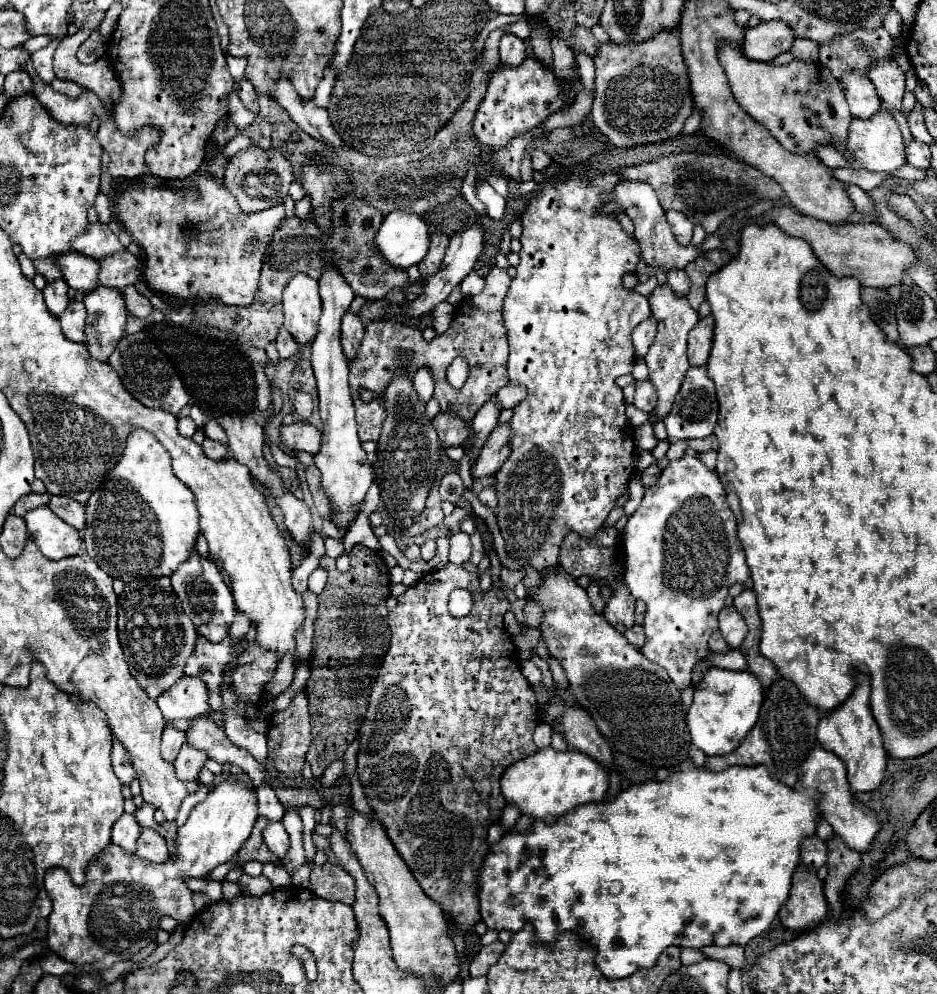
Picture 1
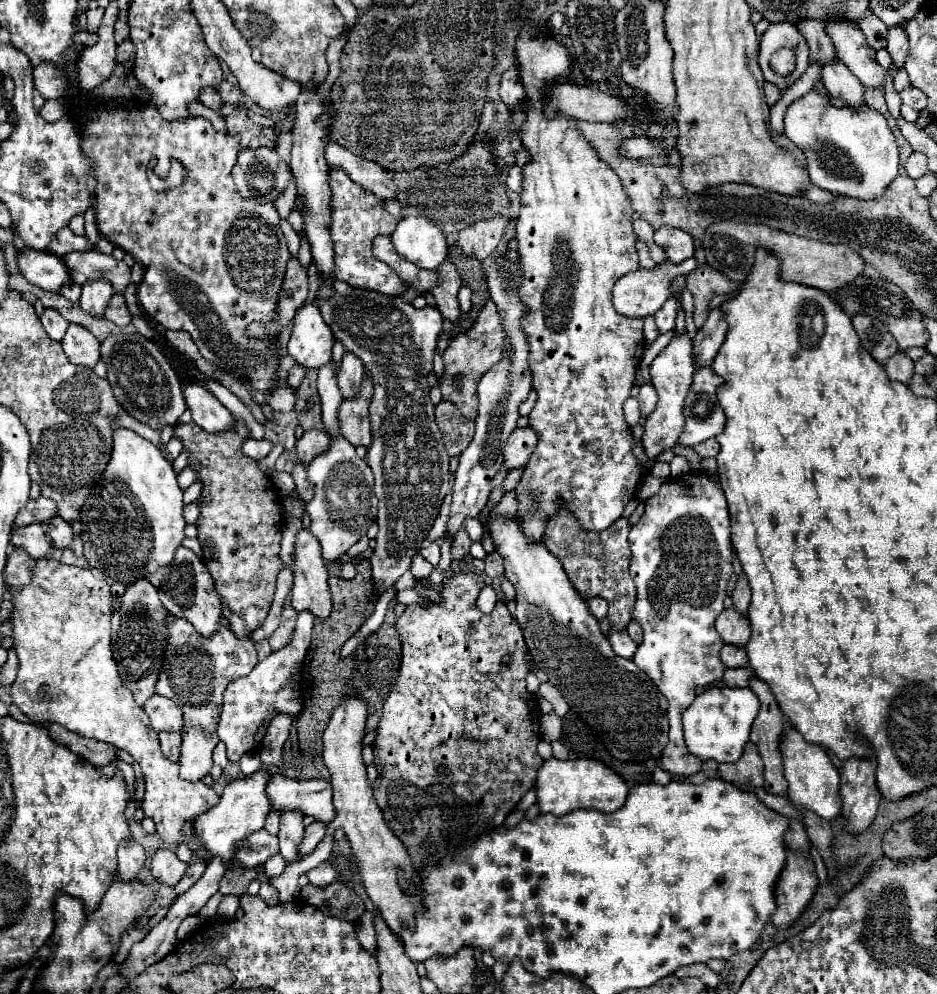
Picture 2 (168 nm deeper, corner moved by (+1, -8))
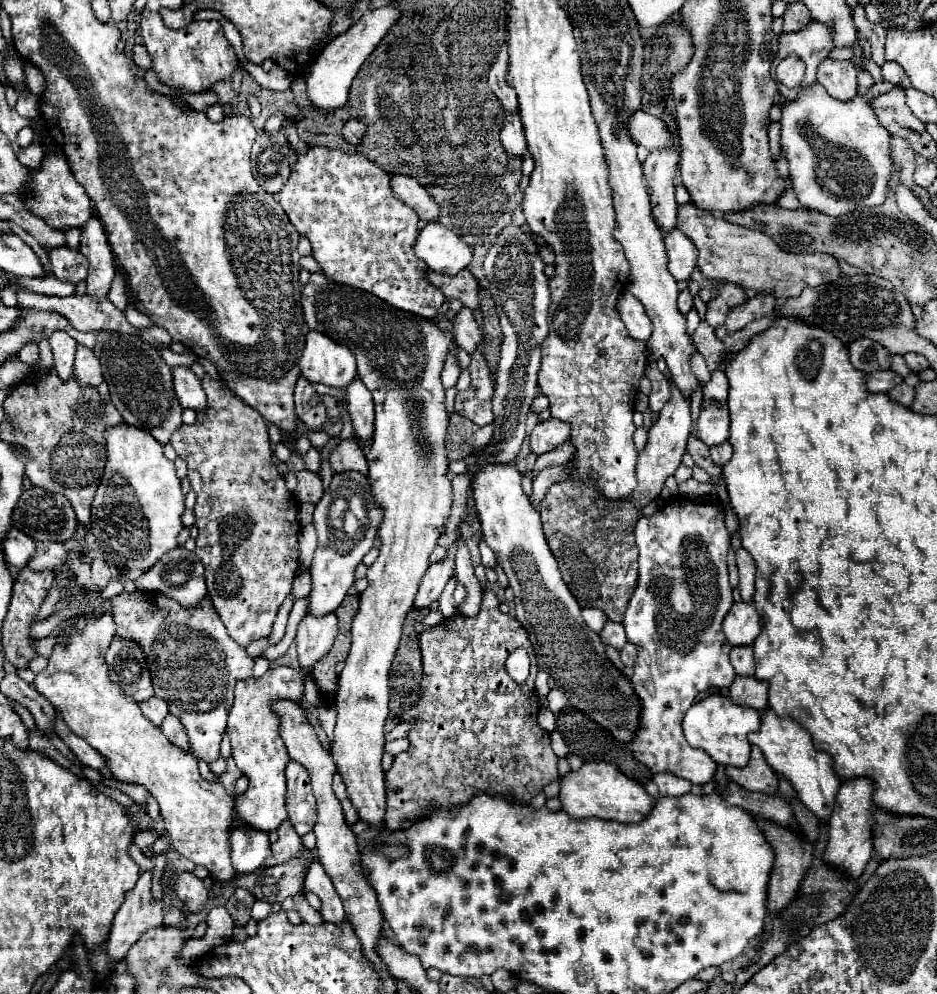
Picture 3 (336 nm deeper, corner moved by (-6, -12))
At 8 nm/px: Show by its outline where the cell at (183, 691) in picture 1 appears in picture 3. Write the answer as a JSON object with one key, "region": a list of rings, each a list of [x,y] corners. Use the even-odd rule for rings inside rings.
{"region":[[[156,696],[148,698],[146,702],[140,702],[140,710],[142,710],[142,714],[144,714],[152,724],[156,724],[156,726],[160,726],[162,720],[166,718],[166,714],[168,714],[166,702],[162,702],[162,698],[156,698]]]}

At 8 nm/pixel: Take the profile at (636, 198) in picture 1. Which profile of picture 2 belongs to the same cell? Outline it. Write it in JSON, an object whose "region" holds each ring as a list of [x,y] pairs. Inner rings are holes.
{"region":[[[689,258],[689,260],[681,262],[681,264],[665,260],[665,262],[655,264],[655,268],[639,268],[635,272],[623,276],[619,282],[615,282],[615,288],[613,288],[613,306],[615,306],[615,310],[619,314],[625,314],[625,316],[645,318],[647,314],[655,314],[663,306],[663,302],[671,296],[669,286],[671,286],[673,278],[687,276],[695,268],[697,268],[697,260],[695,258]]]}

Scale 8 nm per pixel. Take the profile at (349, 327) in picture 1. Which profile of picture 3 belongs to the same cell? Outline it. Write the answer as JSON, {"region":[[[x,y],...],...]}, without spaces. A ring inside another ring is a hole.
{"region":[[[356,378],[346,388],[346,396],[356,438],[362,442],[370,442],[370,438],[374,438],[374,402],[370,398],[370,392],[362,384],[362,380]]]}

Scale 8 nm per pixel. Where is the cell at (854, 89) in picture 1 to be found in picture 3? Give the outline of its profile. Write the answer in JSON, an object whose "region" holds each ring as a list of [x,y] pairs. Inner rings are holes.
{"region":[[[826,58],[818,66],[818,84],[822,84],[828,94],[836,100],[852,100],[858,90],[856,66],[852,62],[840,62]]]}

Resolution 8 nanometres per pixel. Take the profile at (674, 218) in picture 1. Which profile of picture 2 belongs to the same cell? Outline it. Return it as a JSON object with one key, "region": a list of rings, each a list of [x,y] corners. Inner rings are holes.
{"region":[[[661,226],[655,230],[653,238],[655,238],[655,244],[661,246],[667,258],[673,262],[683,262],[695,254],[695,240],[685,230]]]}

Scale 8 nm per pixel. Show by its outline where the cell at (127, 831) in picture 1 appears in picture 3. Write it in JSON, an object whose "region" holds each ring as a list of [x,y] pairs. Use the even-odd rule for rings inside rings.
{"region":[[[144,872],[144,874],[140,876],[140,880],[136,882],[134,890],[130,890],[130,892],[126,894],[124,904],[120,906],[120,910],[118,910],[116,916],[114,916],[112,932],[110,932],[110,938],[108,938],[108,944],[106,944],[110,970],[114,970],[114,966],[124,960],[126,952],[128,952],[130,946],[140,938],[140,934],[144,934],[144,932],[150,930],[150,928],[162,926],[162,916],[164,916],[162,904],[160,904],[160,900],[154,900],[154,896],[152,896],[152,872]]]}

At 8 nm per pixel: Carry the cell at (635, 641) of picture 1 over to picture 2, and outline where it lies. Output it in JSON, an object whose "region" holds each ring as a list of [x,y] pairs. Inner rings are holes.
{"region":[[[625,630],[623,632],[611,632],[609,634],[609,642],[611,642],[613,650],[619,656],[625,656],[625,658],[633,658],[633,654],[637,650],[637,644],[629,638],[629,634]]]}

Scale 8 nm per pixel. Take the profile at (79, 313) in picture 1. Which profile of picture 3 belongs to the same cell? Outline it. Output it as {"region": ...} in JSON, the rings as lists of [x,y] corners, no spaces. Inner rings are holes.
{"region":[[[78,346],[76,360],[74,360],[74,376],[80,386],[92,386],[98,388],[102,382],[102,370],[100,362],[94,358],[92,350],[86,346]]]}

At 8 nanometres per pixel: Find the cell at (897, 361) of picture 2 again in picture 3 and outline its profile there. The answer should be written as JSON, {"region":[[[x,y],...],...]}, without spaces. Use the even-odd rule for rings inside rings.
{"region":[[[880,370],[880,372],[872,372],[866,374],[866,390],[872,394],[880,394],[890,390],[892,386],[900,384],[902,378],[898,374],[894,374],[892,370]]]}

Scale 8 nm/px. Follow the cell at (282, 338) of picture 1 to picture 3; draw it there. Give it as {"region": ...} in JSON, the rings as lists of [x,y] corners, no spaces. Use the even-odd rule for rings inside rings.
{"region":[[[298,378],[296,384],[296,394],[294,394],[294,402],[296,402],[296,414],[298,418],[310,428],[310,430],[324,430],[326,426],[326,406],[322,404],[320,396],[316,394],[316,390],[312,388],[312,384],[306,378]]]}

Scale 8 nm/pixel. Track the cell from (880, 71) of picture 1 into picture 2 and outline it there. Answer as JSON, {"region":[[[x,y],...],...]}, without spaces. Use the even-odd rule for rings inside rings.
{"region":[[[827,22],[827,34],[835,42],[839,60],[859,78],[865,88],[883,88],[887,70],[875,60],[875,50],[867,46],[861,28],[851,22]]]}

